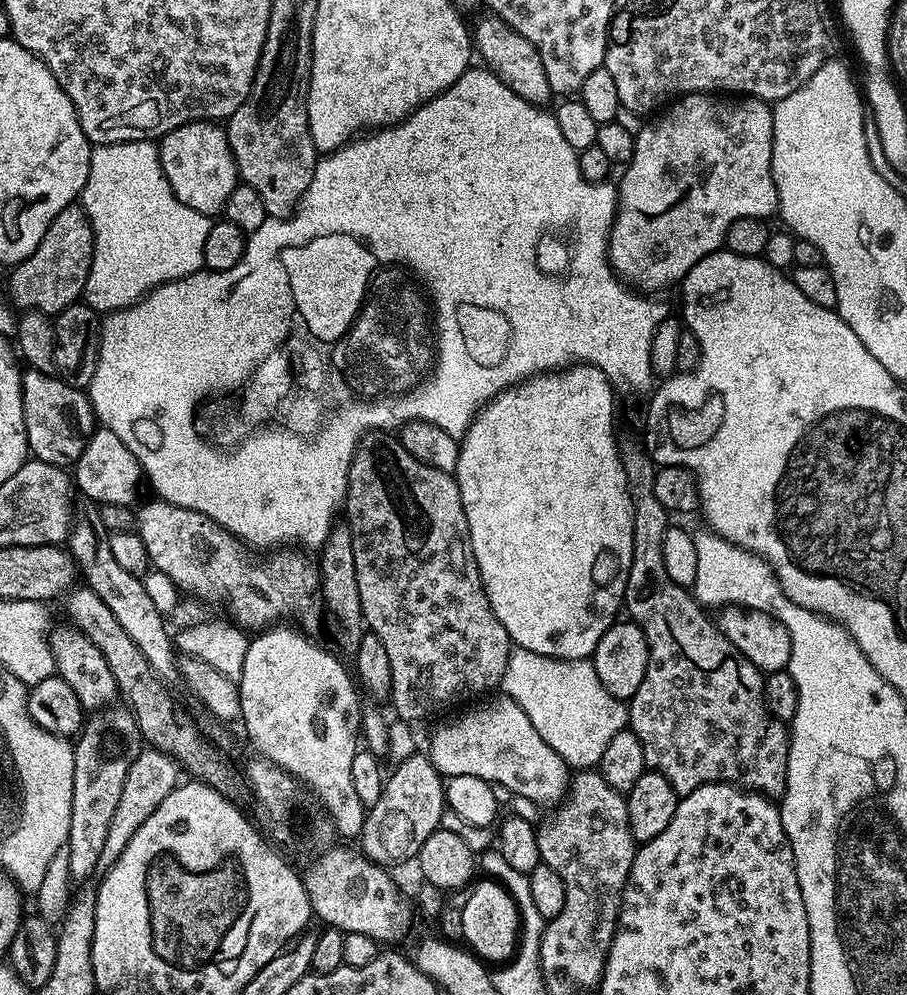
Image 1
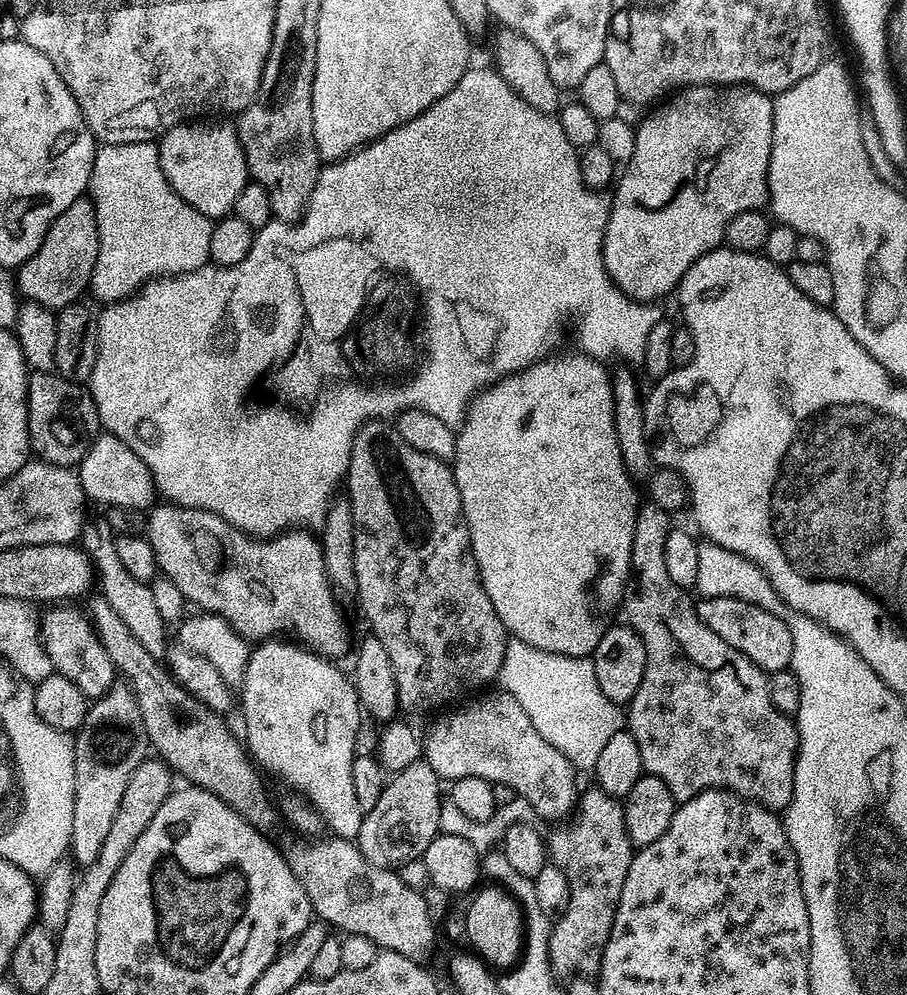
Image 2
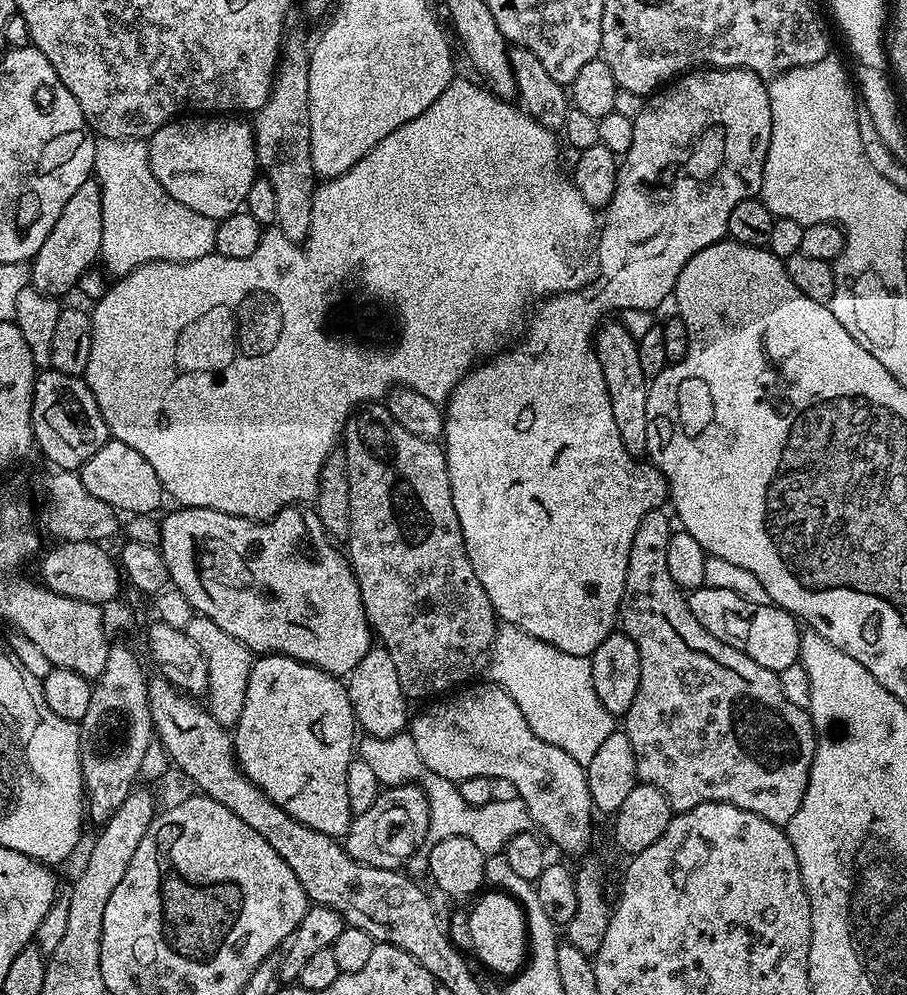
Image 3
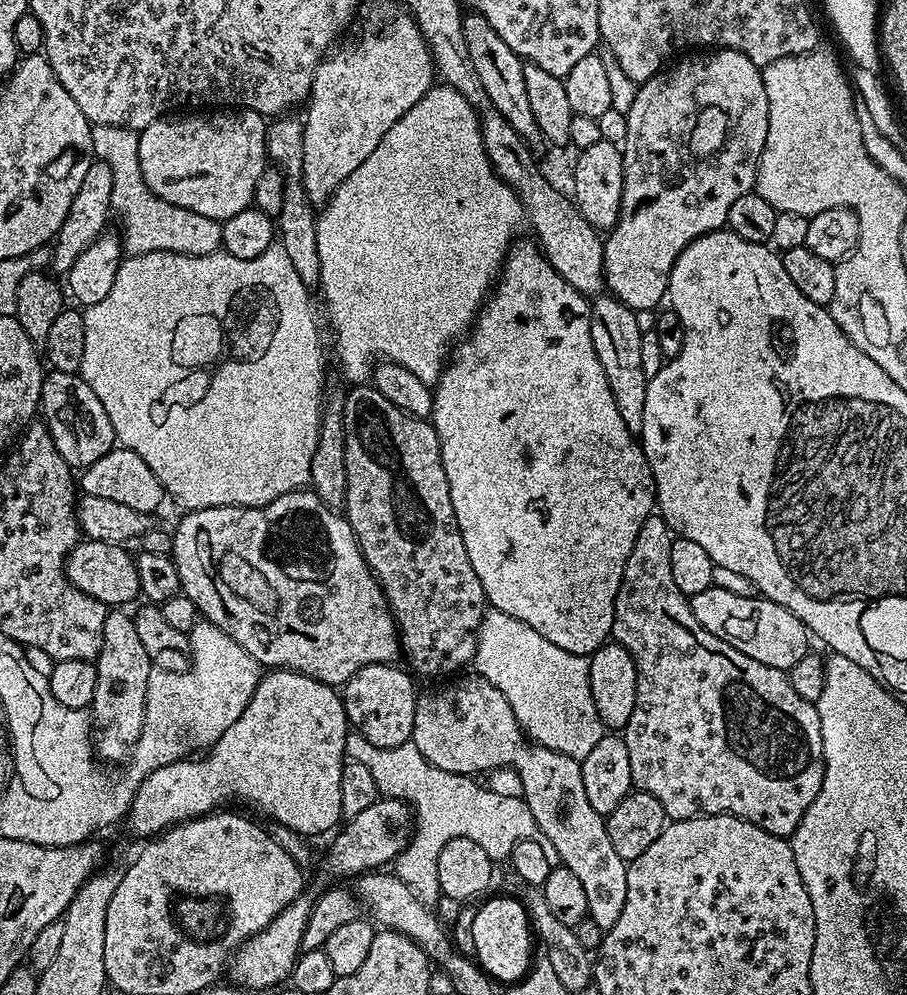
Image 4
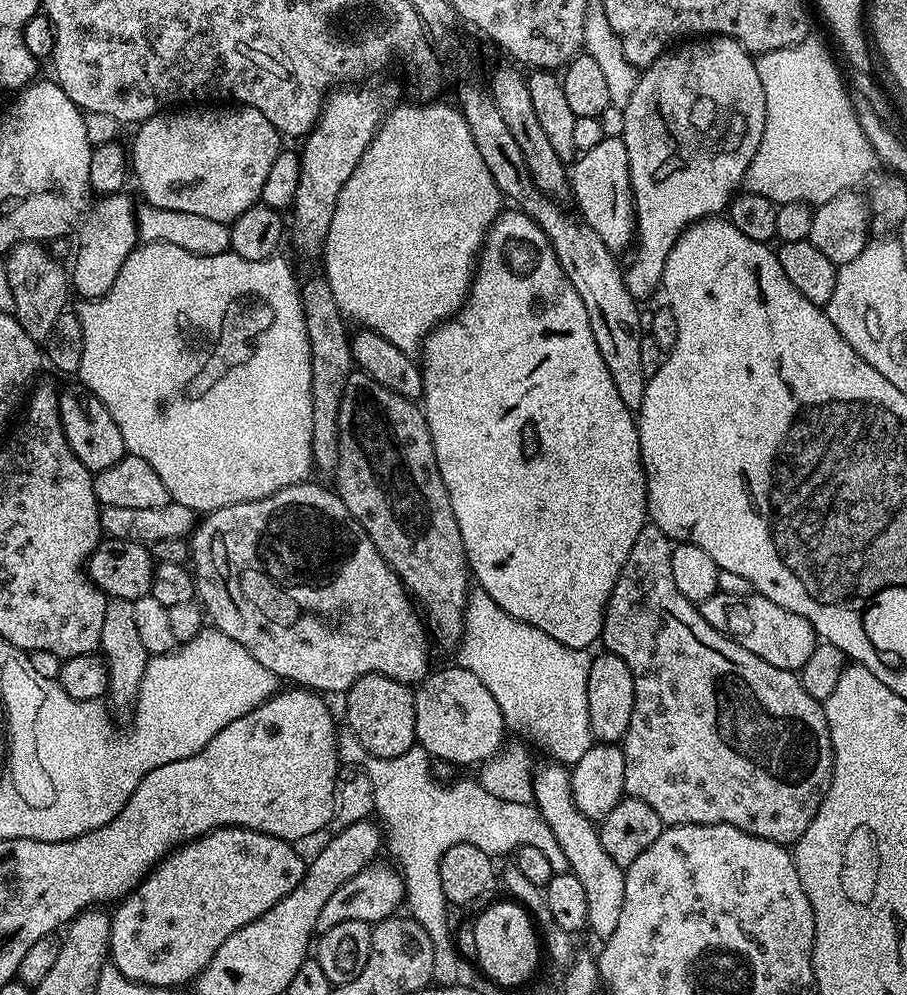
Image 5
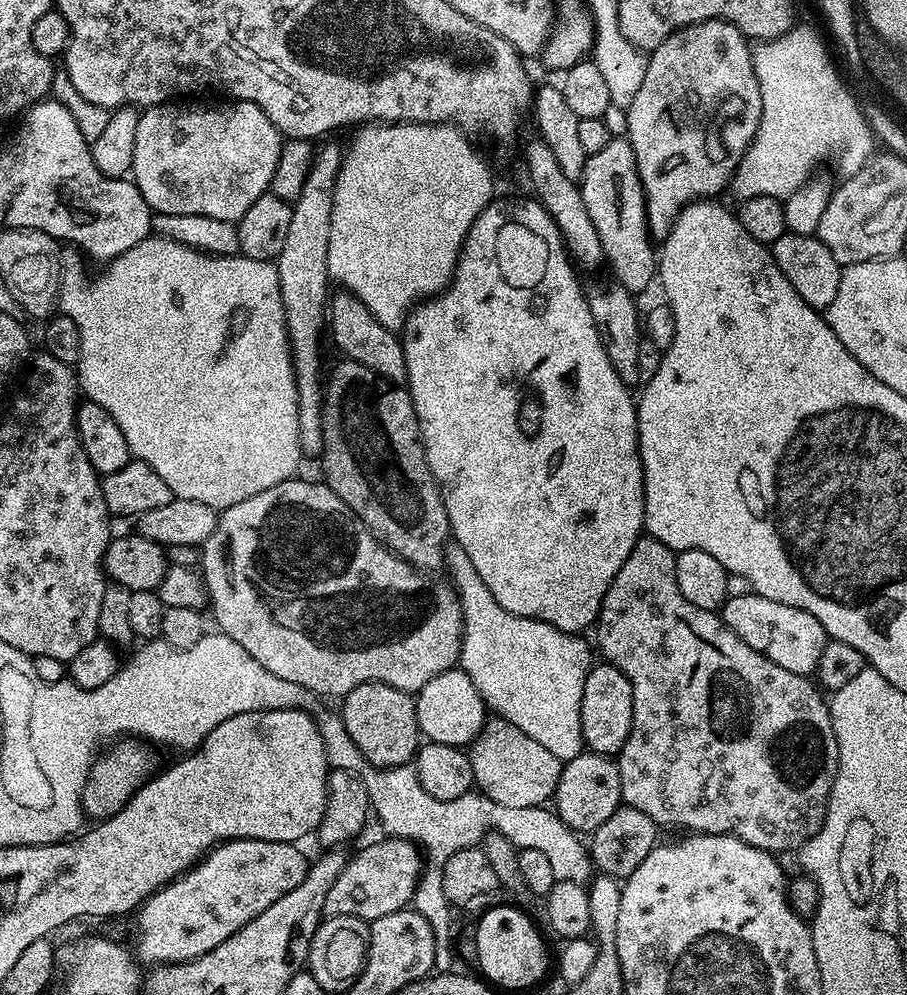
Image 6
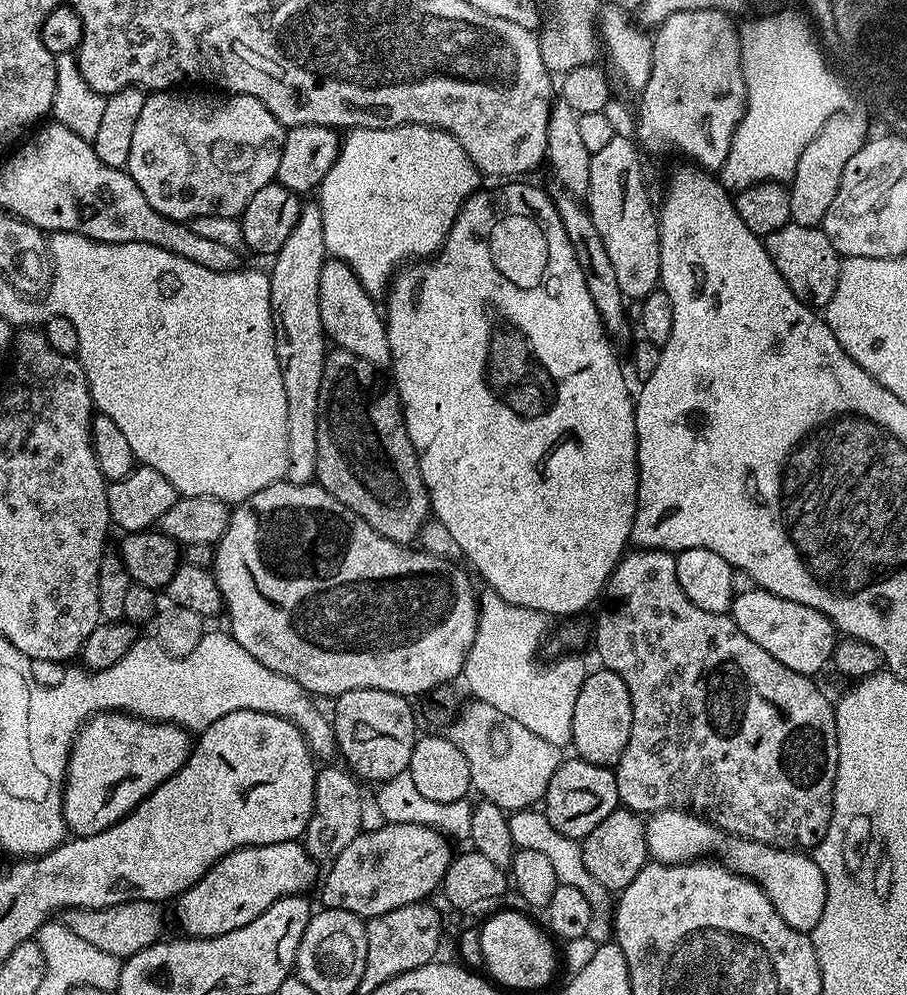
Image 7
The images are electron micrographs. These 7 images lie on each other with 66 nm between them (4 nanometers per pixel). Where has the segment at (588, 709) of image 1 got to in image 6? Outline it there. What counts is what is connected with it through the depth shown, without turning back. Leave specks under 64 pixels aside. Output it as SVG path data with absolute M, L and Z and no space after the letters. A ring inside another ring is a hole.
M449 542L444 546L444 562L446 572L449 572L451 583L456 589L456 595L460 597L460 619L462 621L462 635L460 637L460 659L459 667L464 670L469 676L471 682L477 687L478 694L484 699L485 704L497 717L504 719L506 722L513 723L519 730L527 734L529 738L534 738L534 741L539 745L544 746L554 754L555 758L560 761L567 762L579 756L585 751L584 739L582 738L582 686L586 686L586 678L588 672L594 666L592 660L592 652L594 656L594 648L591 643L588 644L580 634L569 634L558 630L554 626L550 626L541 620L534 618L526 618L518 614L510 614L510 610L506 610L502 606L498 606L498 602L494 598L494 594L490 594L490 590L486 586L486 582L482 582L482 577L478 575L478 570L474 570L474 562L470 562L470 557L467 556L466 550L462 550L462 546L455 542Z

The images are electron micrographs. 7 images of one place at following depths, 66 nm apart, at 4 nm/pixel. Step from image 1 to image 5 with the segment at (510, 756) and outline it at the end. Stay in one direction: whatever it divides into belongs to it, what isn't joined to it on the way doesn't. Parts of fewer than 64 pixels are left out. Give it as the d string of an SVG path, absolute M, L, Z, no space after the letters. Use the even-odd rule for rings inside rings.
M453 664L448 668L444 668L438 672L436 670L431 671L428 676L424 678L415 689L415 734L419 745L428 753L433 759L440 759L446 762L452 762L454 764L475 764L479 765L486 762L489 758L493 757L503 745L503 736L506 736L506 725L502 718L502 712L498 707L498 702L495 702L494 696L490 694L490 690L486 686L482 685L477 677L470 670L466 670L459 664ZM550 762L533 773L534 803L550 826L566 855L569 871L572 871L585 889L587 906L587 929L599 941L608 940L618 926L625 898L623 867L606 853L601 846L597 825L578 810L572 798L569 771L559 763Z

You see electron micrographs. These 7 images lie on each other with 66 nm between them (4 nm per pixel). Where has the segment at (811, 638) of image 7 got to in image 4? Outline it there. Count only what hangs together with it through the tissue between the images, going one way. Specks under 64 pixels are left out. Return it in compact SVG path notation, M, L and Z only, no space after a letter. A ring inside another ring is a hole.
M713 586L702 590L702 594L694 594L690 603L694 618L698 618L700 625L710 630L714 638L722 638L722 642L734 646L734 650L742 650L742 654L754 658L754 662L787 670L798 662L798 658L809 655L808 629L797 616L786 610L786 606L778 606L778 602L765 600L759 594L730 594L730 590Z

